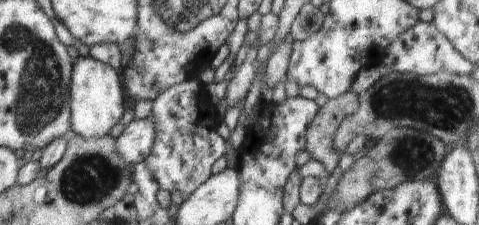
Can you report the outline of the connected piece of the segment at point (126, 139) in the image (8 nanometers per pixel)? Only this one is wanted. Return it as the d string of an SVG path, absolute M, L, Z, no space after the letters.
M134 119L123 132L115 138L116 152L128 164L142 163L152 150L153 140L155 139L155 126L153 120Z

